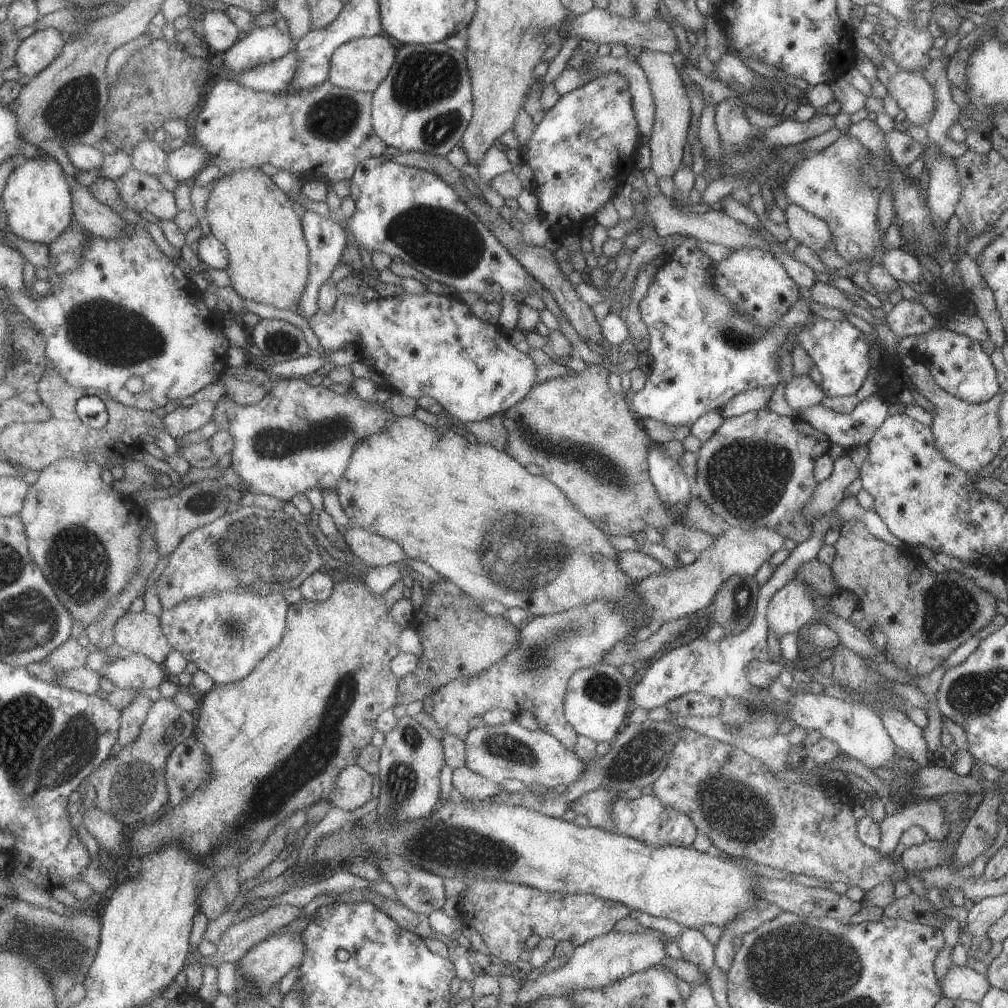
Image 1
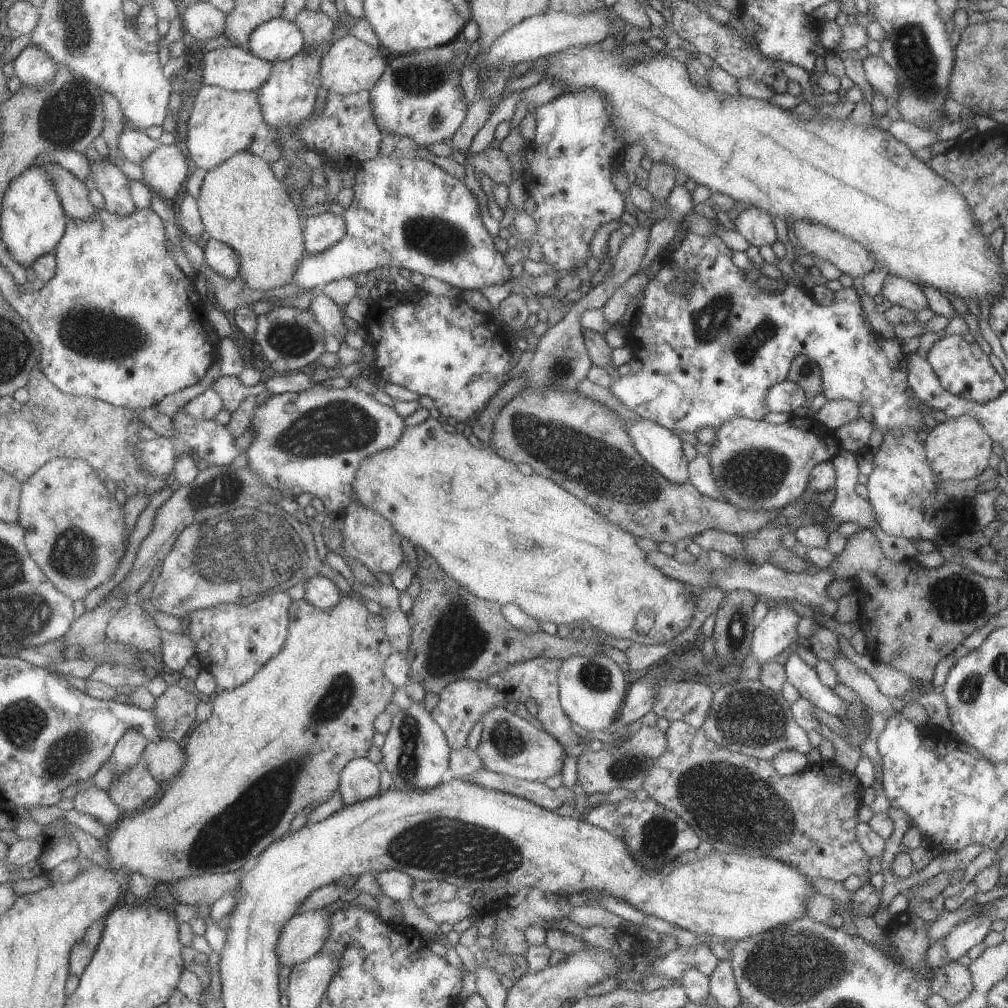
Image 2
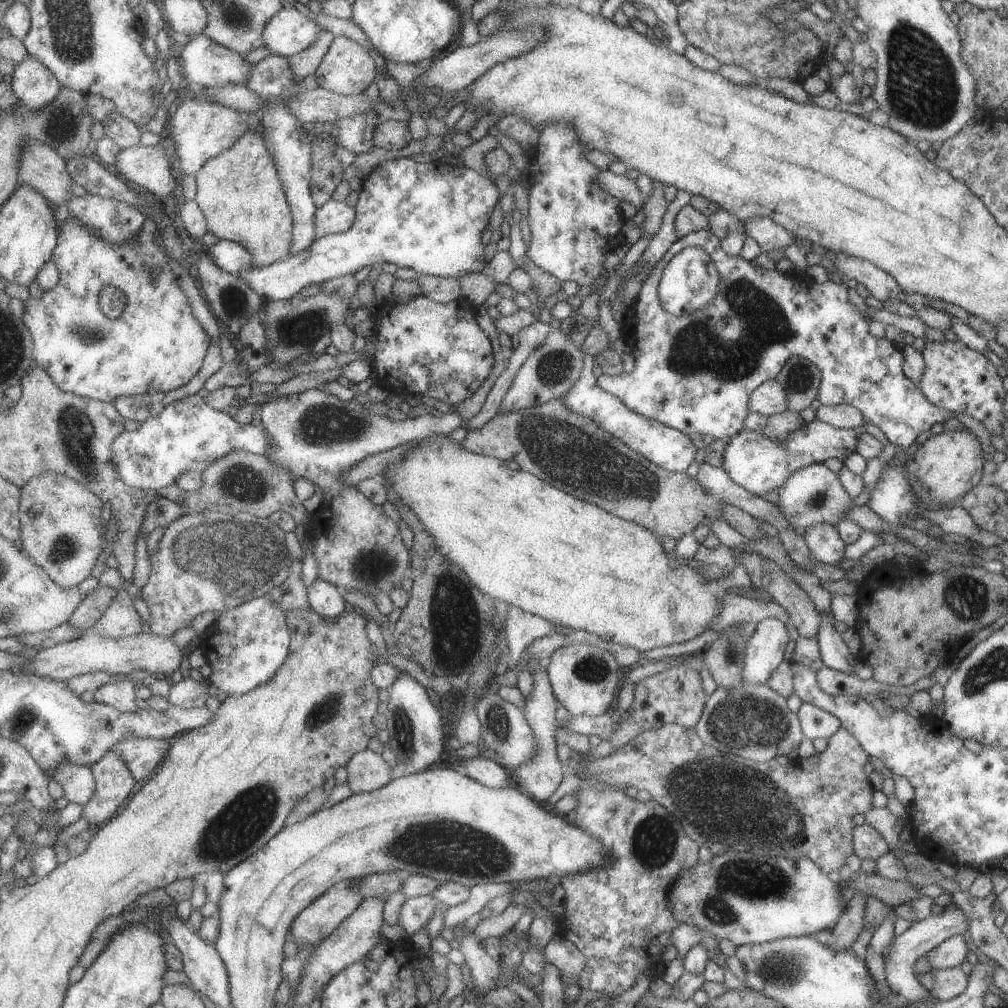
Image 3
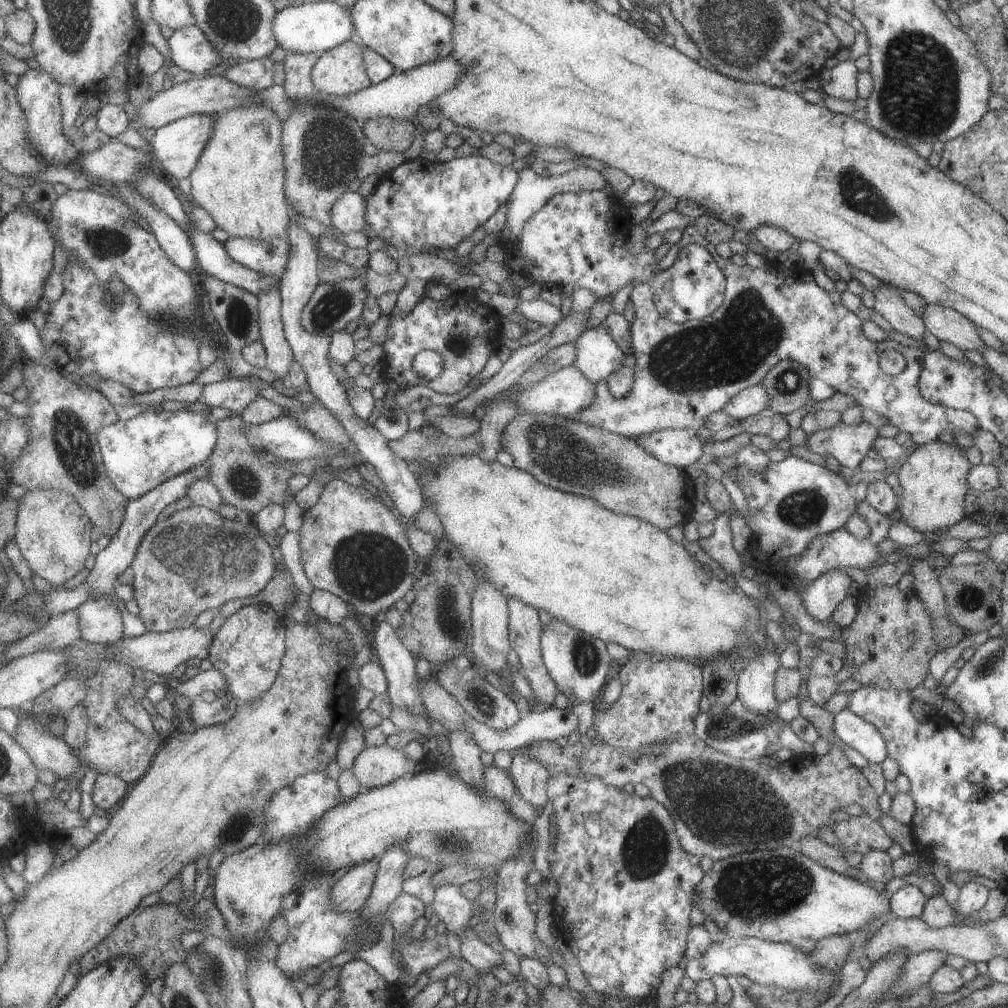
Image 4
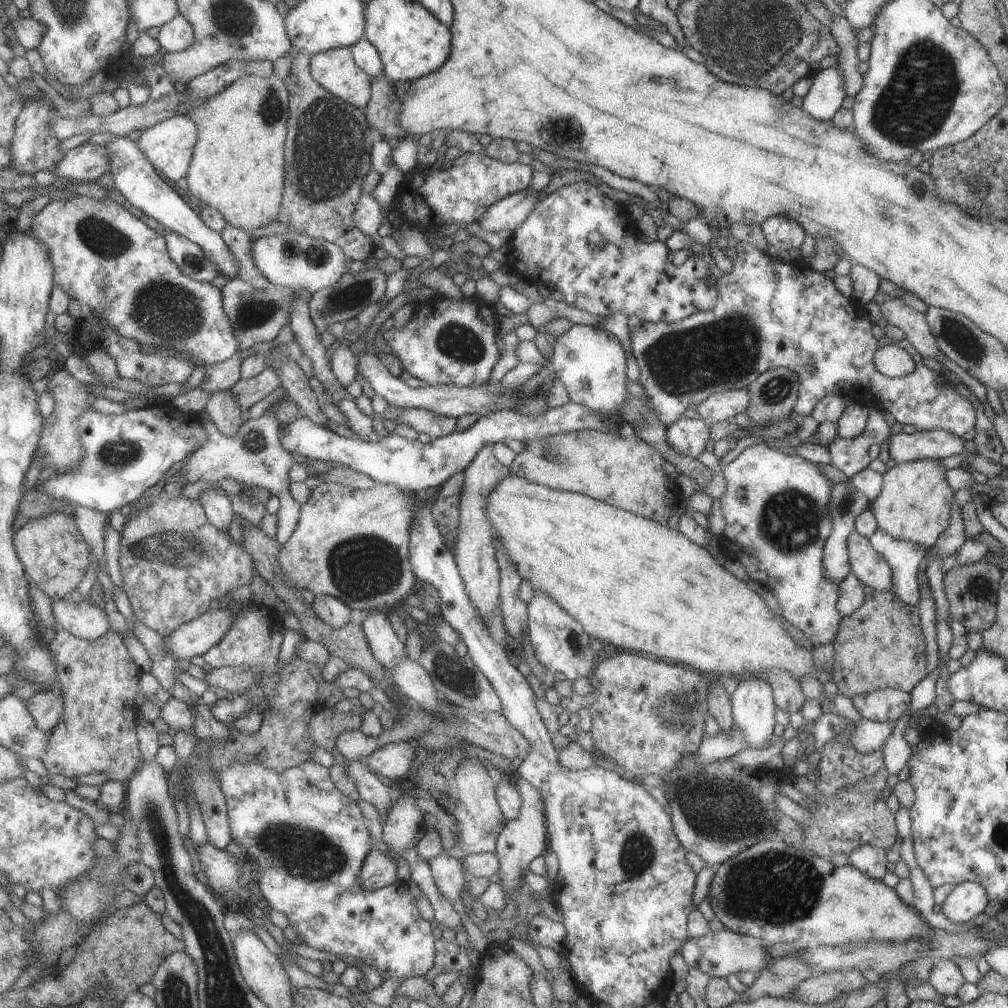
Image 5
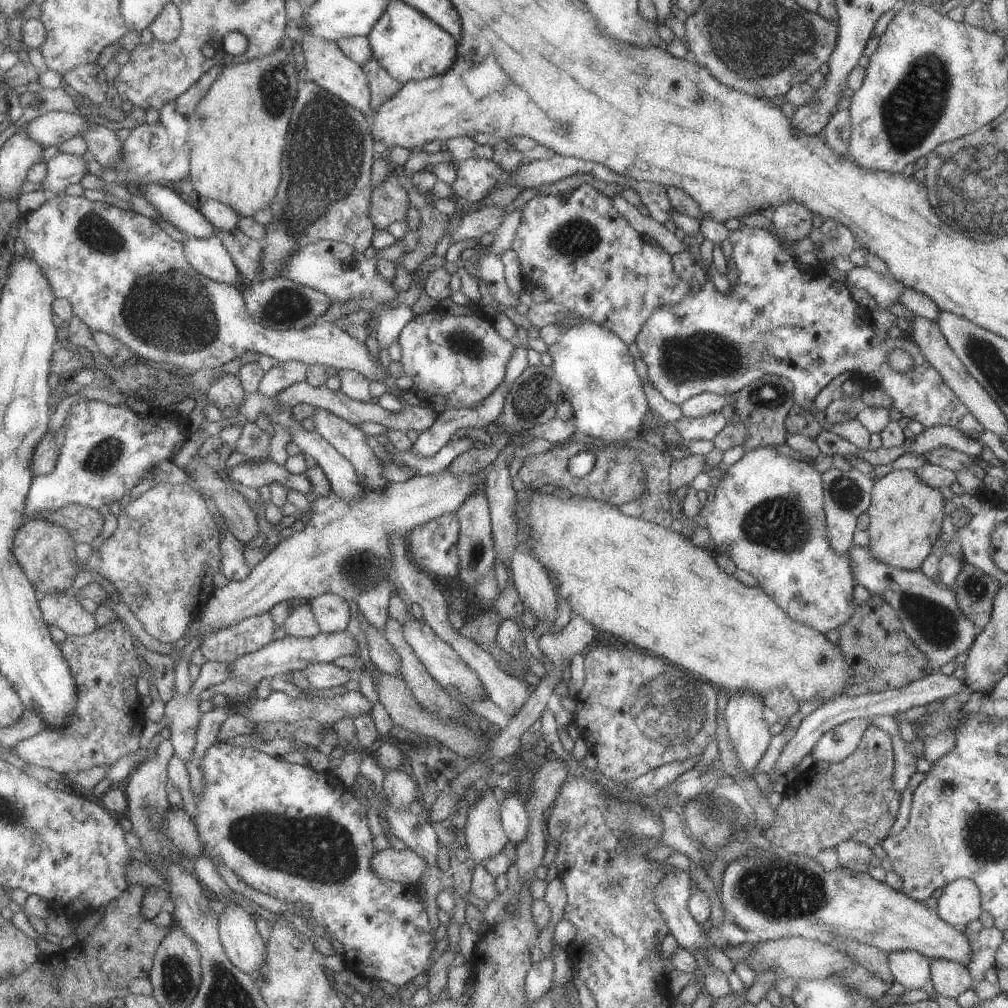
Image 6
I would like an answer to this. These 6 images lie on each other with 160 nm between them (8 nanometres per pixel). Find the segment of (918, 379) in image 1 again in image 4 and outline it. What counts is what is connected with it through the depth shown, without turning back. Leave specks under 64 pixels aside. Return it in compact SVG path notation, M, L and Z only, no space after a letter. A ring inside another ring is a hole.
M939 439L917 445L903 460L897 474L902 498L896 502L896 510L907 524L911 538L950 527L965 517L963 496L968 488L966 474L971 467L967 453L957 444L953 446L953 443L944 443Z

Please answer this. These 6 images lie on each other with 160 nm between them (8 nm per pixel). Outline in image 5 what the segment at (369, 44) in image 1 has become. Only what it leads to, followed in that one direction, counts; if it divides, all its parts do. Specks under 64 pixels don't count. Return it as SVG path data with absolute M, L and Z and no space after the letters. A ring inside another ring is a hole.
M351 47L312 55L311 66L315 80L329 92L360 109L368 107L373 78L359 68Z

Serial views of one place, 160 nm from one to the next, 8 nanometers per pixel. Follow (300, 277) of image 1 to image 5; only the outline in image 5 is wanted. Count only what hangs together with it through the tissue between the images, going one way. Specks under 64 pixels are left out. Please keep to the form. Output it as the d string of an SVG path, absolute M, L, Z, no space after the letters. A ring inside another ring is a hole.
M245 75L187 115L194 118L199 127L199 140L186 176L189 192L204 206L219 209L229 225L249 234L255 228L276 221L279 212L283 212L286 192L286 138L290 119L290 92L286 79L276 75L267 78Z

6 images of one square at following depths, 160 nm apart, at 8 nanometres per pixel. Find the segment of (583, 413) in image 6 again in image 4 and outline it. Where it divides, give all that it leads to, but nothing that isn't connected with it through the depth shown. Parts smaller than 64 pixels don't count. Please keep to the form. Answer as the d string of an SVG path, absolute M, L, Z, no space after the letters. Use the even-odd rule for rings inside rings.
M601 324L585 329L573 344L576 346L573 366L593 386L596 382L605 382L607 376L621 365L624 354Z

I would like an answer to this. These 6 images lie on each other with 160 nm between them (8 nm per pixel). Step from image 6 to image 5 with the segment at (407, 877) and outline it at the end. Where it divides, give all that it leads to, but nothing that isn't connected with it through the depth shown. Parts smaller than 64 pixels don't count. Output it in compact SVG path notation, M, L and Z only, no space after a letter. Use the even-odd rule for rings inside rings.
M371 851L364 860L360 881L367 890L377 890L397 884L396 860L381 851Z

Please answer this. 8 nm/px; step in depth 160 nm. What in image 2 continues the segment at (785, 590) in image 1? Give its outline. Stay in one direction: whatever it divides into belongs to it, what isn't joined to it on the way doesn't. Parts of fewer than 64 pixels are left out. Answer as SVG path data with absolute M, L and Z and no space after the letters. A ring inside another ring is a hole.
M777 601L773 607L769 607L753 629L749 659L761 665L775 660L798 637L795 627L799 619L793 608L783 601Z

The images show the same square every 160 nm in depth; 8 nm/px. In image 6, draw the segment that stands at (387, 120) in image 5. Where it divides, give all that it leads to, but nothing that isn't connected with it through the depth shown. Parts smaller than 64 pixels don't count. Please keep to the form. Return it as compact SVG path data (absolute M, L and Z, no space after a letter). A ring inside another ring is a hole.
M375 58L363 65L363 68L370 80L372 108L377 111L388 100L394 98L396 93L401 90L402 84L399 84L399 81L395 80L395 77L391 76L391 73L387 72L387 69L383 68L383 65Z

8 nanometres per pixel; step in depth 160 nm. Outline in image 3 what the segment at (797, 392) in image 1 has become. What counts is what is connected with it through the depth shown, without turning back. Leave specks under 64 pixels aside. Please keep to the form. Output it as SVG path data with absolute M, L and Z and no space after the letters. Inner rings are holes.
M774 378L761 383L750 394L749 412L758 412L765 416L777 414L787 409L785 389Z

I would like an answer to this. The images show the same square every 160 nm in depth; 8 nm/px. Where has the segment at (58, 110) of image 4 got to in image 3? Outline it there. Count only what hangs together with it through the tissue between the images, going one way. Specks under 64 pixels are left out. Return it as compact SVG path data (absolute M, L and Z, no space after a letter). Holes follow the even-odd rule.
M31 55L17 65L11 83L21 102L32 109L50 104L63 87L59 77L42 60Z

